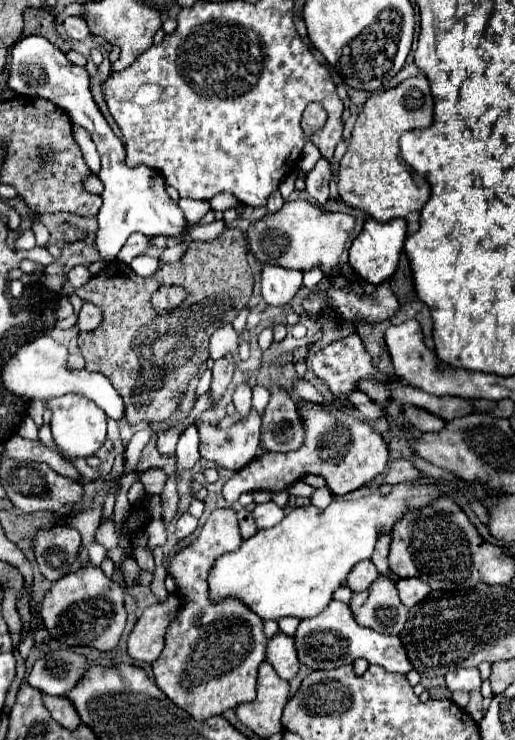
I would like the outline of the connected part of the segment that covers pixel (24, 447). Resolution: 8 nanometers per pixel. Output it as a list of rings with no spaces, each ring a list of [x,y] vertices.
[[[12,437],[6,443],[6,459],[14,459],[14,461],[38,461],[38,463],[46,463],[48,467],[52,467],[56,473],[66,475],[70,479],[78,479],[78,469],[68,465],[66,461],[62,461],[62,457],[58,457],[58,453],[54,453],[52,449],[44,447],[40,441],[28,441],[22,437]]]

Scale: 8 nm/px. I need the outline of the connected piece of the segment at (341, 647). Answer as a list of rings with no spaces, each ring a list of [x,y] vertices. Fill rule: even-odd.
[[[330,601],[328,607],[316,617],[300,621],[294,633],[294,643],[296,643],[300,663],[312,671],[350,665],[358,657],[366,659],[370,665],[380,665],[392,673],[412,671],[410,661],[406,661],[406,651],[402,649],[402,641],[396,635],[376,633],[368,627],[360,627],[352,617],[350,607],[342,601]]]

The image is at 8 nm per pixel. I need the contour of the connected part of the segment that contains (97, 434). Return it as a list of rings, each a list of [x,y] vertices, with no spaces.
[[[66,393],[62,397],[54,397],[46,401],[46,407],[52,411],[52,435],[56,445],[64,451],[66,461],[74,457],[90,457],[94,451],[104,443],[106,439],[106,413],[94,405],[88,397],[76,395],[76,393]]]

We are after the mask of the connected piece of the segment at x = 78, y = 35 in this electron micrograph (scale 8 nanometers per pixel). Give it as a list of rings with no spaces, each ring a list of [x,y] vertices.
[[[66,17],[64,19],[64,27],[66,27],[66,33],[70,39],[76,39],[76,41],[82,41],[90,35],[90,29],[86,25],[86,21],[82,17]]]

